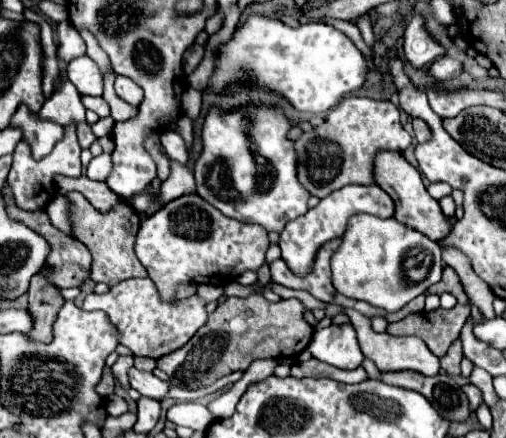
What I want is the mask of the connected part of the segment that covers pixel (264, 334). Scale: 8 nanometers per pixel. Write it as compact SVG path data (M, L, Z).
M253 292L247 298L227 298L213 314L209 314L207 324L199 328L185 348L171 352L171 356L163 356L163 360L157 360L157 368L169 376L173 386L195 390L199 386L209 386L231 372L245 372L253 360L297 358L313 336L313 328L305 320L305 310L307 308L297 298L279 300L273 304L259 292Z

